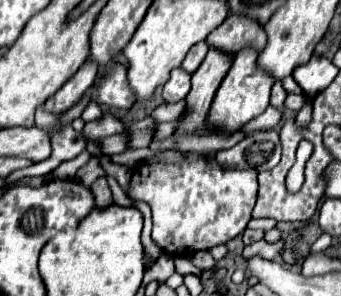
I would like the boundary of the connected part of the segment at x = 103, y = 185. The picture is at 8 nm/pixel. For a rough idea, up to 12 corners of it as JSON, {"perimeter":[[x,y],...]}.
{"perimeter":[[97,178],[91,186],[95,206],[113,204],[107,178]]}

